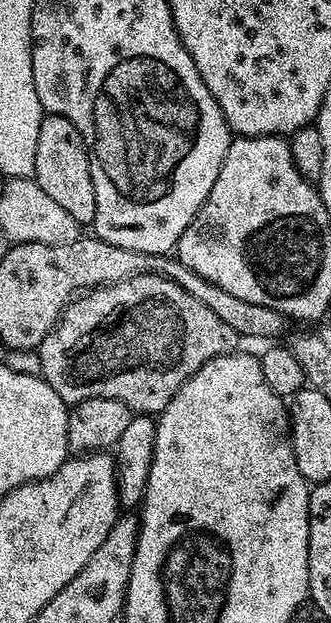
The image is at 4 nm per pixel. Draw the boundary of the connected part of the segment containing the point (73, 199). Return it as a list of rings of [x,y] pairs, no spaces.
[[[43,114],[40,137],[36,137],[36,169],[33,180],[79,225],[93,224],[96,217],[96,189],[92,185],[88,149],[84,145],[84,137],[80,137],[80,129],[76,129],[68,117]]]

